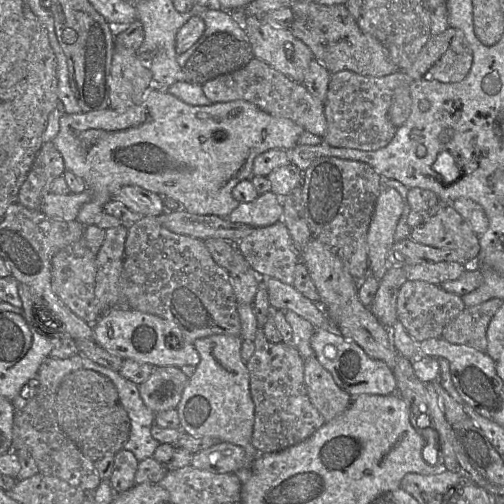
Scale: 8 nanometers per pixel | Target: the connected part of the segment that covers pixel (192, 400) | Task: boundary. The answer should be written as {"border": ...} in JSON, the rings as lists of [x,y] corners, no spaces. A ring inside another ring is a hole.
{"border":[[[216,334],[197,339],[194,347],[200,362],[183,390],[176,408],[180,428],[194,437],[211,437],[219,442],[228,442],[244,448],[247,467],[235,472],[242,484],[251,477],[254,461],[262,454],[251,443],[255,405],[250,394],[249,372],[241,358],[242,339],[239,336]]]}

